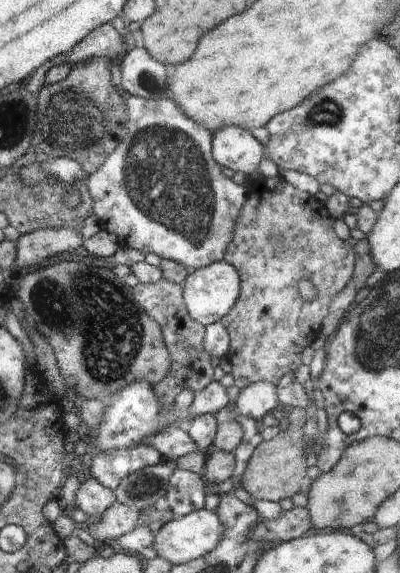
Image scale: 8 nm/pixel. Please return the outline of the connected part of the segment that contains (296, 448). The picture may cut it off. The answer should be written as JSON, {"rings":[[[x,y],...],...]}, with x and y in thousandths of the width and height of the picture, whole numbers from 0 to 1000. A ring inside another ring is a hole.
{"rings":[[[733,738],[673,770],[655,770],[630,789],[615,818],[603,827],[600,846],[625,866],[645,871],[700,876],[728,871],[750,859],[768,839],[768,787],[758,771],[758,738]]]}

